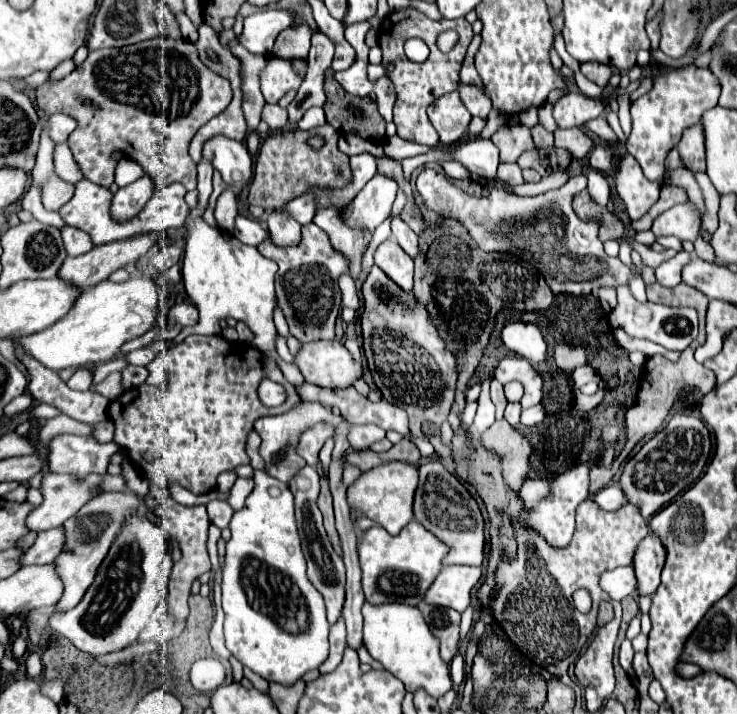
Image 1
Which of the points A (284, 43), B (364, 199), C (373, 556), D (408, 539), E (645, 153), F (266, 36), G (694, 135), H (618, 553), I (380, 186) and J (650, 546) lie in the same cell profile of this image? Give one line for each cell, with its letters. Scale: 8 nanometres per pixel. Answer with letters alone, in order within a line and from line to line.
A
B I
C D
E
F
G
H
J

